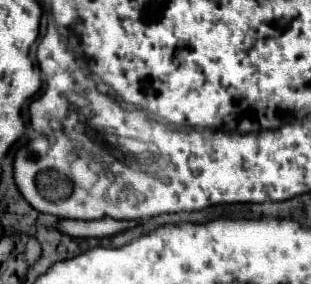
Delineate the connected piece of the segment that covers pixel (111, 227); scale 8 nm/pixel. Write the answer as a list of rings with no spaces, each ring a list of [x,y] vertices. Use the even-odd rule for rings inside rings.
[[[60,219],[58,221],[58,231],[64,235],[72,237],[108,237],[116,235],[128,227],[134,227],[136,223],[124,223],[124,221],[114,221],[114,219],[98,219],[98,221],[72,221],[72,219]]]

